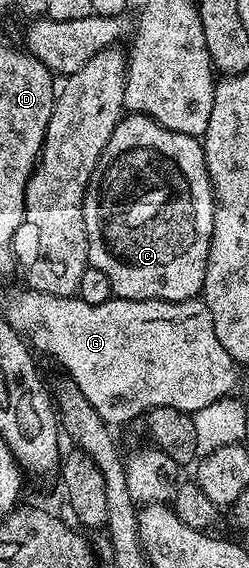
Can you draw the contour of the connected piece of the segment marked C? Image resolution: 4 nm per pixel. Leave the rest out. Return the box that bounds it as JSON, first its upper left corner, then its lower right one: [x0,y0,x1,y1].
[84,113,214,302]

